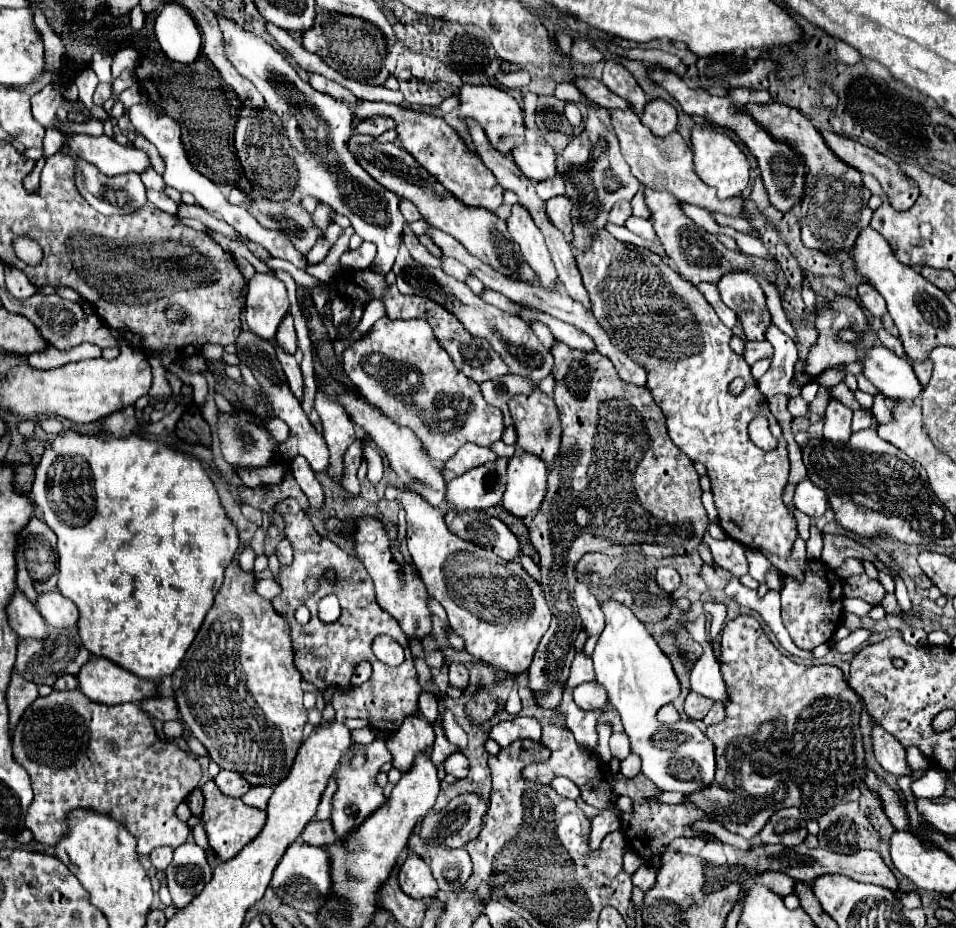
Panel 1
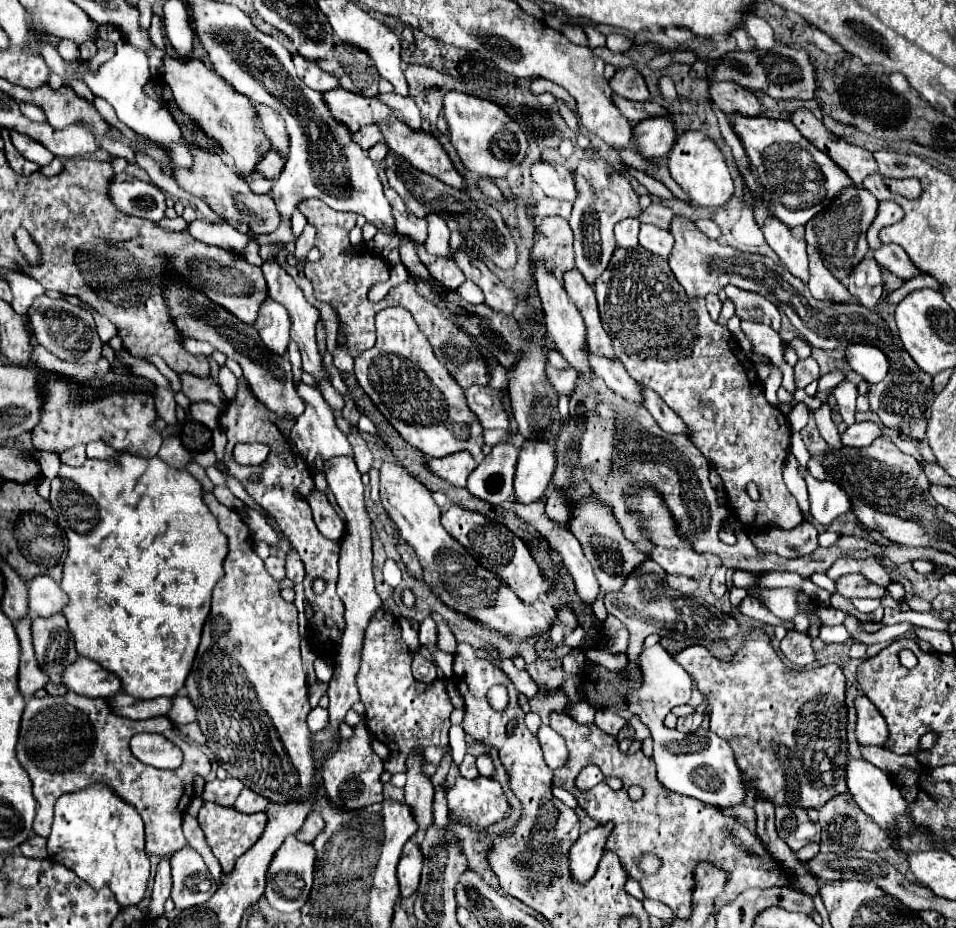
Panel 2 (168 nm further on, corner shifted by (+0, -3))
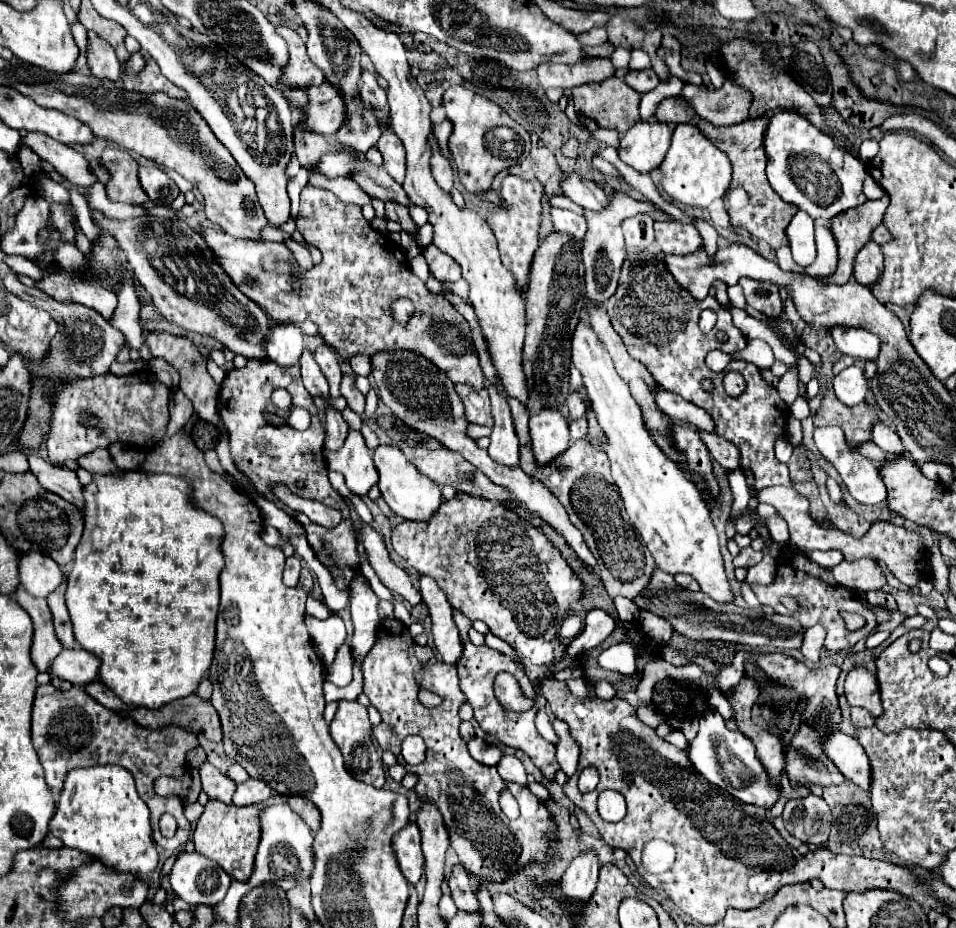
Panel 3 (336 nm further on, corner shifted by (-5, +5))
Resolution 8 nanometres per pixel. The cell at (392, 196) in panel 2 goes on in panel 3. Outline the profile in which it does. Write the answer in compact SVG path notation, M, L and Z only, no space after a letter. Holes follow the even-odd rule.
M388 126L382 128L382 136L378 140L378 148L380 148L382 158L384 158L384 170L398 184L402 184L404 182L404 170L406 170L404 148L402 148L402 142L392 134L392 128L388 128Z

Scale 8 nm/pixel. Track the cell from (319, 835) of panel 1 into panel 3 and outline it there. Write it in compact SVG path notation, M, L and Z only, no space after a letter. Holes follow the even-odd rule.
M290 798L288 804L310 826L312 832L316 832L320 828L320 810L312 802L308 802L304 798Z

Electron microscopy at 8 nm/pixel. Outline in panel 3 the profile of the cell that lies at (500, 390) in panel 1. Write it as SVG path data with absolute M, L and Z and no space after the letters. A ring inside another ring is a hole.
M456 384L456 392L460 394L464 406L466 406L466 418L472 424L492 426L492 410L490 410L490 396L488 390L476 390L468 384Z

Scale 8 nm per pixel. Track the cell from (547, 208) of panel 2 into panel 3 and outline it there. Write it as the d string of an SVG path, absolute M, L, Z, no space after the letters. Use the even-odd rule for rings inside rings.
M550 208L550 216L556 230L568 232L570 236L578 238L578 242L582 242L586 234L586 220L580 214L572 210L564 210L564 208Z

